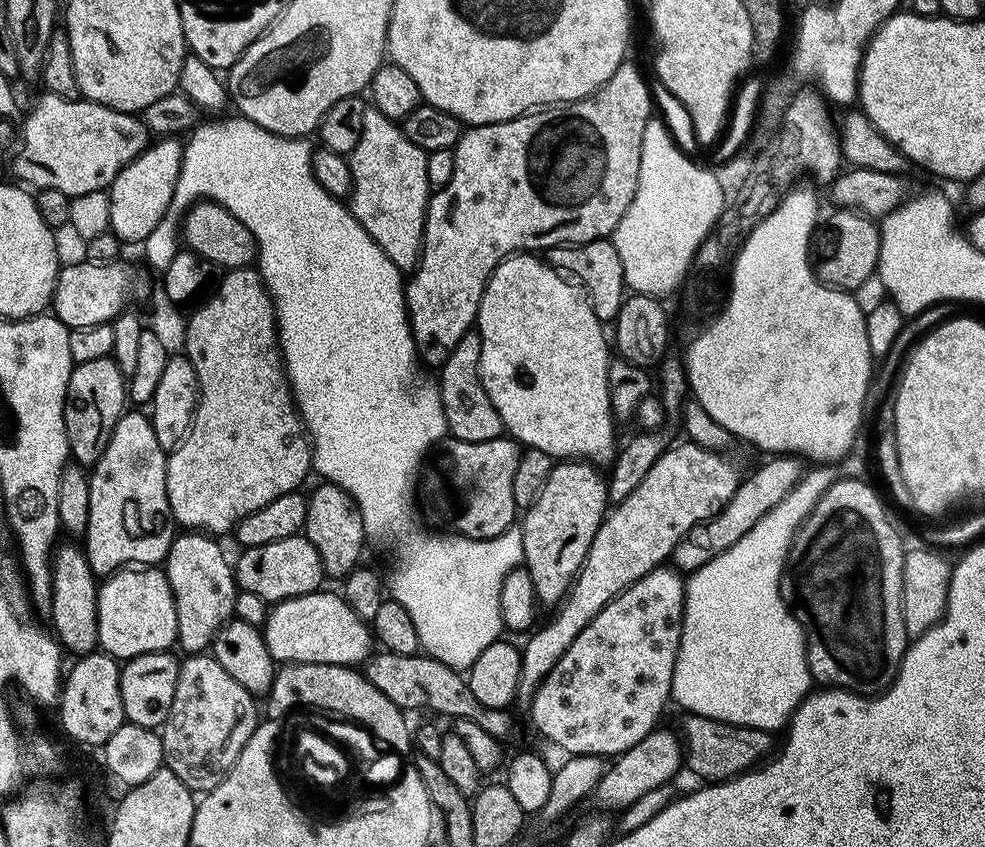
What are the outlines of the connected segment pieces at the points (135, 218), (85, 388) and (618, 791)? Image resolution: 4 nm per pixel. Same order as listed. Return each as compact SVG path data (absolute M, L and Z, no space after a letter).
M161 137L128 163L108 187L109 231L124 244L140 244L168 212L180 173L183 143L177 137Z
M112 356L94 358L91 362L75 365L70 374L64 403L64 421L71 459L77 464L95 466L110 442L114 426L125 411L126 377Z
M653 729L642 742L630 746L630 750L621 752L605 767L598 785L598 795L608 808L623 810L638 802L644 794L667 785L667 781L677 772L683 763L683 745L675 731Z

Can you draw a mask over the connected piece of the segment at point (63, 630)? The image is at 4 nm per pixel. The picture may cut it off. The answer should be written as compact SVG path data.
M61 543L59 547L55 549L54 552L54 567L52 569L52 602L51 602L51 610L49 612L50 619L54 626L52 625L53 633L56 638L59 640L61 645L68 651L68 649L72 652L71 655L81 656L88 655L89 653L95 651L97 646L99 645L99 640L97 638L98 634L98 624L97 624L97 591L98 591L98 577L95 572L93 572L92 567L90 566L90 562L88 561L88 553L84 551L83 547L79 543L76 544L64 544Z

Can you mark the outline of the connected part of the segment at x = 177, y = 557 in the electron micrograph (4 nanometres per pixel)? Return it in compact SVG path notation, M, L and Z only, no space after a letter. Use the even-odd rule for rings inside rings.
M184 530L172 541L162 571L170 582L178 618L176 639L188 654L204 654L223 624L233 619L238 585L234 564L224 557L219 539L199 530Z

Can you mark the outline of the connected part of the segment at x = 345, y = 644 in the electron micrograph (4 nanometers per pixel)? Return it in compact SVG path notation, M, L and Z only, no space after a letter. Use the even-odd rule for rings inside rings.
M327 590L279 601L262 625L264 641L273 660L290 664L346 664L360 666L374 648L372 629L345 602L343 595Z

